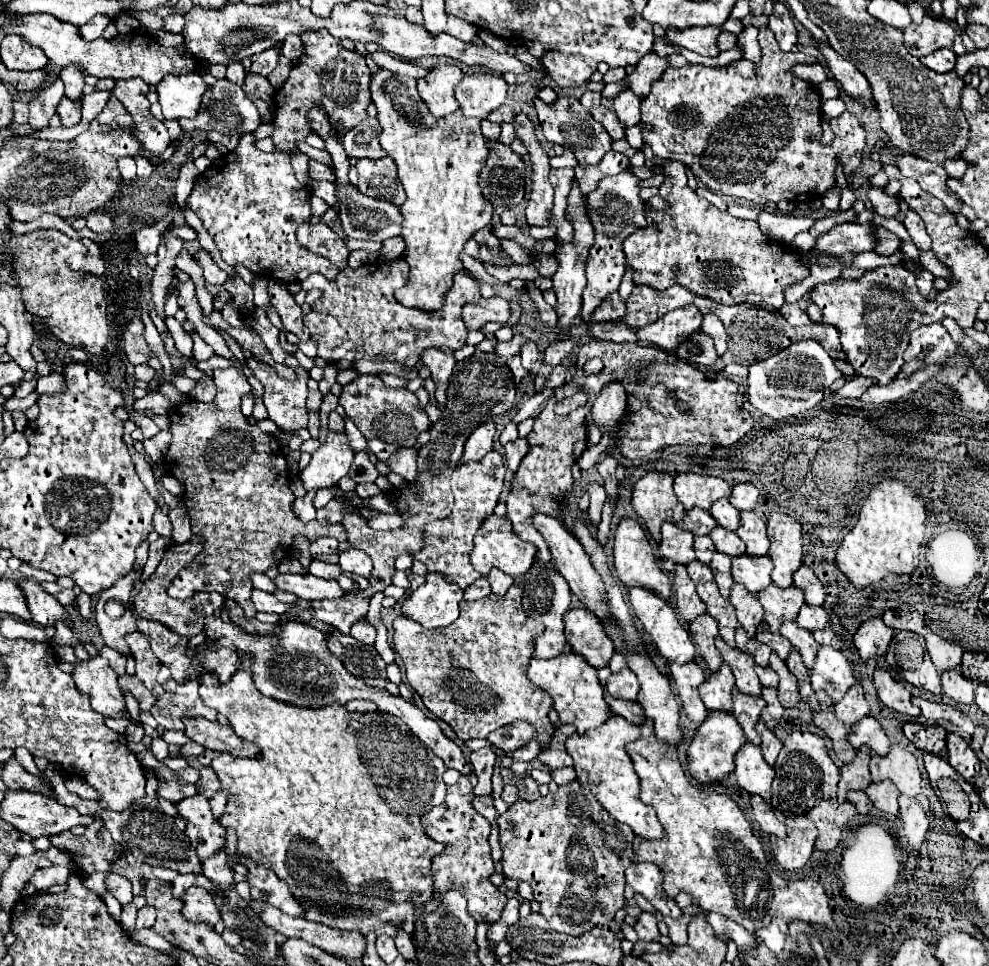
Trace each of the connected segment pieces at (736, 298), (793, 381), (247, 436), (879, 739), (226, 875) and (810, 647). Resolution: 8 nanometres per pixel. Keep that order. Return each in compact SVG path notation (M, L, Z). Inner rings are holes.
M672 161L664 167L666 181L660 185L660 197L664 197L670 207L666 211L654 211L648 213L648 229L636 231L630 237L626 237L624 255L626 263L632 269L634 285L648 285L652 289L666 289L674 283L686 287L692 293L712 297L724 305L738 305L738 303L766 303L774 309L780 309L784 305L784 287L802 281L810 275L808 267L798 263L798 253L788 247L780 245L776 241L768 241L758 229L756 221L736 219L726 211L720 211L716 205L708 203L704 197L700 197L696 191L688 187L686 179L686 167L680 161Z
M802 339L770 359L750 365L748 401L758 411L774 419L784 419L786 415L800 417L804 411L816 407L824 399L826 391L838 377L846 375L836 367L836 361L828 355L828 351L814 339Z
M236 367L214 369L216 397L210 403L180 403L170 411L170 433L172 443L168 447L164 467L184 485L184 507L188 509L192 521L192 533L204 539L204 549L194 561L184 567L172 581L168 595L176 599L190 599L196 591L218 591L226 599L240 603L248 617L256 617L256 607L252 603L252 573L266 573L270 567L278 567L294 551L294 539L298 535L306 537L310 543L318 537L334 537L340 543L348 541L346 529L340 523L320 525L318 521L302 521L294 513L296 495L290 489L290 469L288 461L280 449L276 437L262 433L258 427L248 423L248 417L240 411L242 395L250 393L252 387Z
M866 715L860 721L856 721L848 731L848 741L858 749L860 745L870 745L874 753L886 755L890 751L890 739L882 731L882 725L876 717Z
M224 849L204 859L202 869L204 869L204 875L208 875L212 881L218 881L222 889L230 889L230 885L234 885L234 873L228 867L228 855Z
M784 621L784 625L780 627L780 633L786 639L790 639L790 643L800 651L804 665L810 669L812 667L812 661L816 657L816 651L818 651L818 643L812 637L812 633L808 629L798 627L794 621Z

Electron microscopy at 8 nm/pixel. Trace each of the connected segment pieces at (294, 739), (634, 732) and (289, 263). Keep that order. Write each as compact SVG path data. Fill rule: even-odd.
M138 619L138 631L144 633L150 641L150 647L154 651L154 655L158 657L160 663L164 663L166 667L170 667L172 671L172 679L178 683L186 683L186 681L198 681L200 683L200 697L204 699L204 703L208 707L214 707L218 713L222 713L230 725L234 727L234 731L246 739L252 741L260 747L260 755L254 759L240 759L240 757L232 757L230 753L220 753L220 757L216 757L212 761L214 771L220 777L222 789L228 791L228 803L224 813L220 815L220 823L224 827L232 827L238 835L236 841L236 849L234 849L234 861L240 863L242 859L250 859L256 865L264 865L268 869L272 869L280 879L284 879L288 883L288 887L292 889L292 895L308 907L308 919L316 921L316 923L328 923L330 927L336 929L344 929L344 931L358 931L362 935L374 931L376 935L396 935L396 929L404 929L408 933L414 931L414 909L426 901L432 899L432 871L430 871L430 863L432 859L444 849L444 845L436 843L434 839L430 839L426 835L426 831L422 829L420 817L424 813L428 813L432 807L440 805L446 797L446 783L442 779L446 767L444 761L440 761L440 757L436 757L432 753L432 749L428 749L428 745L424 745L416 735L412 735L412 731L408 729L408 725L404 725L404 721L400 721L400 717L384 713L384 711L372 711L372 713L350 713L344 705L334 703L330 707L322 707L322 709L314 709L314 707L298 707L286 701L276 701L272 697L262 695L252 679L252 669L250 669L250 661L252 657L248 653L244 653L244 663L242 667L232 675L232 679L228 683L220 683L218 677L214 673L210 673L208 669L204 669L204 665L196 663L192 665L188 661L188 641L190 637L186 635L178 635L172 629L168 629L164 623L158 621L150 621L150 619Z
M610 713L608 721L602 727L590 729L584 735L578 735L578 733L570 735L566 739L566 751L574 759L574 769L578 775L576 779L580 781L580 785L592 791L592 795L602 803L602 807L610 813L612 819L630 825L632 831L640 837L660 839L664 837L664 829L656 817L654 807L648 807L646 803L640 801L638 775L634 771L634 763L630 755L626 753L626 745L636 741L638 737L640 737L638 725L626 721L624 717L616 713Z
M242 135L240 143L234 151L228 151L226 155L214 159L210 167L198 175L194 181L194 189L188 197L188 207L202 219L206 231L212 235L222 259L228 265L246 265L254 275L262 279L278 279L282 283L298 283L304 281L310 273L322 273L328 279L334 279L340 269L326 257L320 257L306 247L302 247L296 239L296 231L302 223L310 223L312 219L312 207L310 207L312 193L306 185L302 185L294 169L290 165L288 155L280 153L262 153L254 147L252 135Z

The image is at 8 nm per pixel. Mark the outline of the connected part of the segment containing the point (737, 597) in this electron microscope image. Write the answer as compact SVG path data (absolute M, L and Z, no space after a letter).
M734 583L732 593L730 593L730 603L736 607L736 615L740 625L746 629L750 637L756 635L758 625L762 623L762 605L760 601L748 593L748 589L740 583Z

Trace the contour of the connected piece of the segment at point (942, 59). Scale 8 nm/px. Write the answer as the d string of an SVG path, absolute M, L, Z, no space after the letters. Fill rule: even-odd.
M938 49L936 53L930 53L928 57L920 59L928 69L936 73L948 73L954 69L956 63L956 53L952 49Z

